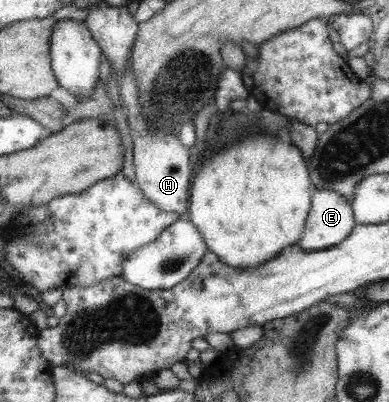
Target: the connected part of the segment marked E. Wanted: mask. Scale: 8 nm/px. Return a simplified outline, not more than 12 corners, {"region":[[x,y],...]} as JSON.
{"region":[[315,190],[305,230],[306,252],[334,247],[352,234],[350,202]]}

